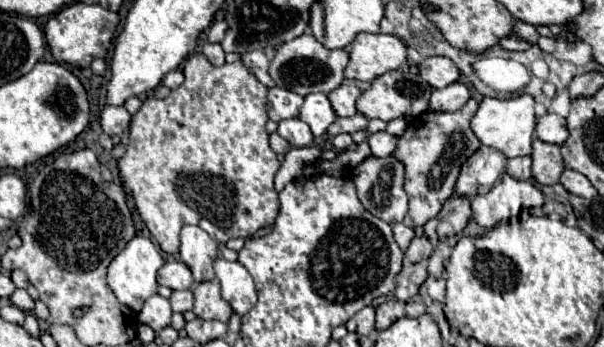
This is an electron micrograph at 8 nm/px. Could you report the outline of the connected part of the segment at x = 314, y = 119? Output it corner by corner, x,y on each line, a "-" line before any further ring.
324,93
306,95
302,111
300,111
300,119
310,125
314,135
324,135
326,129
336,121
336,113
330,105
328,95

